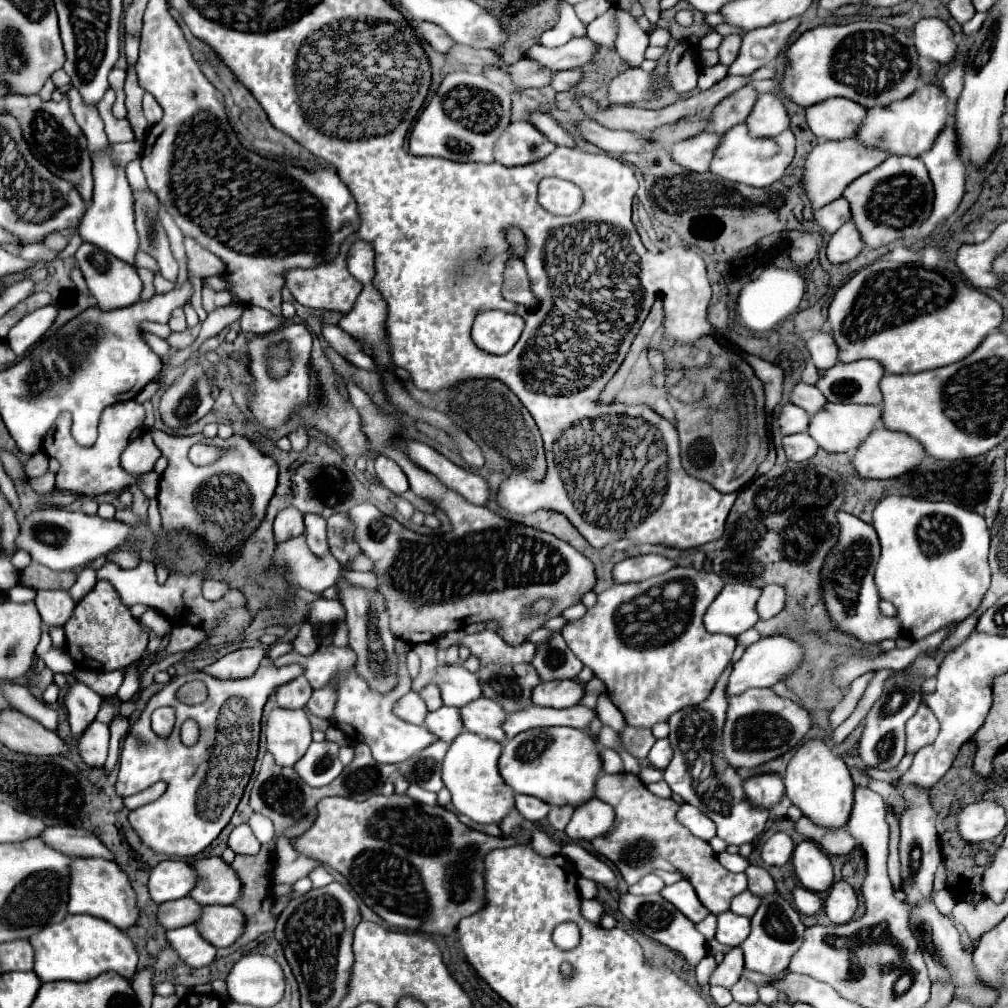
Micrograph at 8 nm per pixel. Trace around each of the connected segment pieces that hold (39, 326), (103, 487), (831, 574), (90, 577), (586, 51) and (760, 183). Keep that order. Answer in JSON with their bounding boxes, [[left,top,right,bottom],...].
[[7,304,57,358],[43,400,159,499],[821,512,901,644],[69,568,97,602],[525,36,597,72],[709,124,795,188]]

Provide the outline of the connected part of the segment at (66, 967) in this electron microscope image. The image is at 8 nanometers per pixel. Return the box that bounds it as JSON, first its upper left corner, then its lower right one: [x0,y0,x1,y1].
[29,914,137,982]

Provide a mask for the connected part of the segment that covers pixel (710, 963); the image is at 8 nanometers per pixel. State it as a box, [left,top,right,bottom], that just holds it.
[697,954,717,986]

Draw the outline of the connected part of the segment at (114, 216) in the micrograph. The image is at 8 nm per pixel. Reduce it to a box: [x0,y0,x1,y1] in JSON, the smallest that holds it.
[75,142,144,264]

